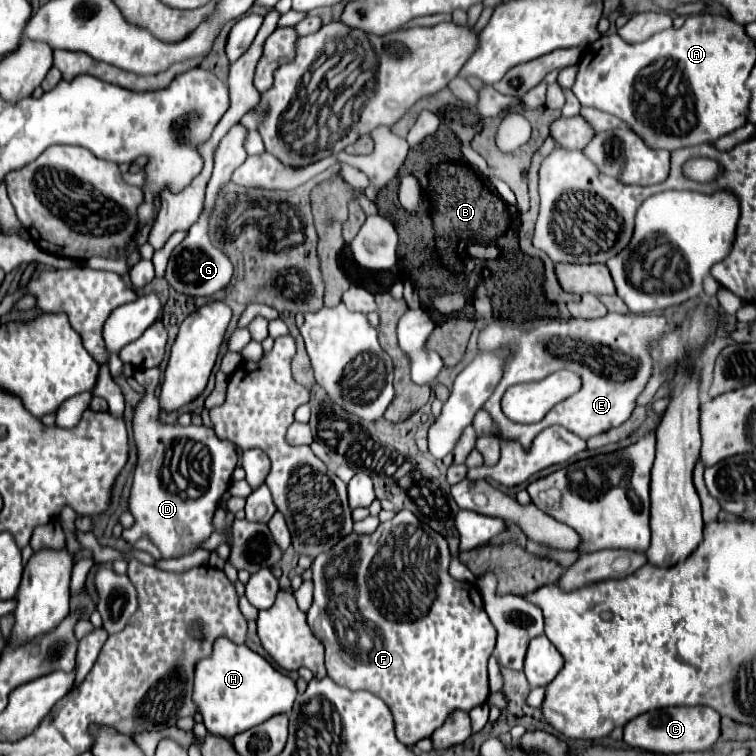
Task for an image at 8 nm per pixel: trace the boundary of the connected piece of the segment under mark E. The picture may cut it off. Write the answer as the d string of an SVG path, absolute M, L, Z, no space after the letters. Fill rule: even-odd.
M607 313L607 317L595 319L595 321L585 321L585 319L571 319L571 321L547 321L547 323L539 323L531 329L517 329L513 325L505 325L505 323L491 323L487 325L481 333L479 333L479 343L477 349L479 351L493 351L493 349L507 349L511 351L507 355L507 361L503 365L503 377L497 383L493 395L489 397L489 401L483 405L483 411L487 411L497 427L497 435L507 439L507 441L517 441L523 447L529 447L531 441L535 439L535 435L551 425L561 425L567 431L571 431L573 435L577 435L583 441L589 441L595 435L607 433L619 425L623 425L633 409L637 407L637 397L643 393L643 389L647 387L649 379L655 375L655 359L651 355L651 347L669 331L673 331L675 325L663 317L663 315L619 315L619 313ZM555 371L573 371L581 377L581 389L571 395L569 399L565 399L563 403L557 403L543 421L539 423L531 423L531 425L521 425L515 421L505 419L503 411L501 411L501 397L505 393L507 387L517 385L517 383L531 383L531 381L541 381L547 375L555 373Z

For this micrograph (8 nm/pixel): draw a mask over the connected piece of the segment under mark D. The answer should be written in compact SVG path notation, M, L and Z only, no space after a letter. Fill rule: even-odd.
M158 367L136 371L134 378L145 388L145 397L137 405L133 419L139 461L131 487L129 511L135 517L135 525L125 529L121 539L133 545L139 537L147 535L159 547L163 559L181 557L191 553L197 543L205 541L215 531L213 515L221 495L229 489L231 473L237 465L237 451L233 443L217 439L215 431L209 427L163 425L159 421L159 401L155 399L155 390L161 383ZM171 459L177 459L179 467L173 465ZM165 469L169 479L163 477Z

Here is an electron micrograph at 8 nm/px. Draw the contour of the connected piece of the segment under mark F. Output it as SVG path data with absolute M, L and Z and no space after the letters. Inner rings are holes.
M403 509L391 521L381 523L371 535L351 533L343 537L341 543L331 549L333 557L321 553L311 565L315 593L313 605L307 611L307 623L325 647L327 675L341 687L351 691L365 689L381 697L393 713L397 739L403 745L415 745L417 741L431 737L453 711L471 711L489 699L487 661L493 655L497 639L497 631L483 609L479 589L473 583L457 581L449 575L451 555L445 539L431 533L429 549L423 541L425 533L429 535L425 525L411 511ZM327 593L335 601L351 597L351 607L345 607L347 603L337 607Z

